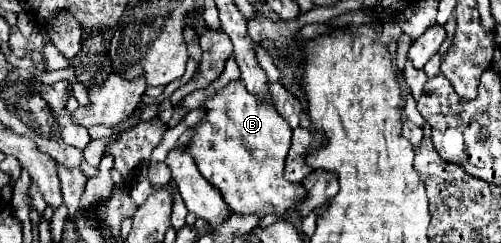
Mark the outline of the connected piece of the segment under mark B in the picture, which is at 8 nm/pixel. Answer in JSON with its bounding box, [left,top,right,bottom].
[186,80,306,218]

